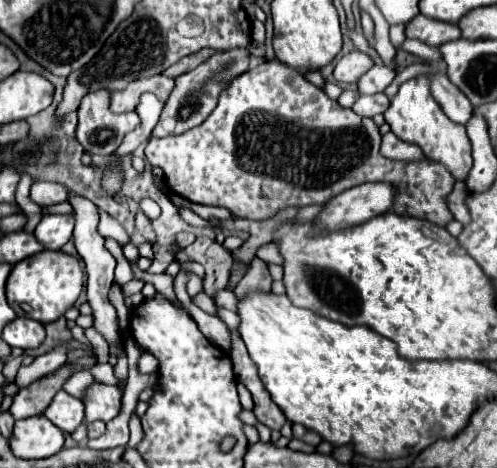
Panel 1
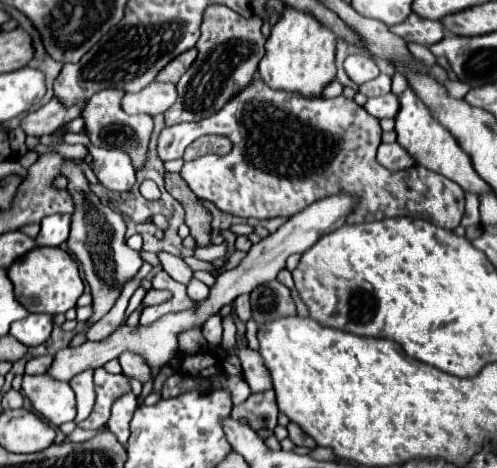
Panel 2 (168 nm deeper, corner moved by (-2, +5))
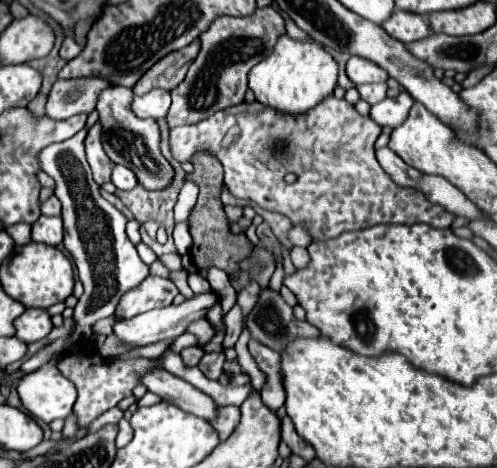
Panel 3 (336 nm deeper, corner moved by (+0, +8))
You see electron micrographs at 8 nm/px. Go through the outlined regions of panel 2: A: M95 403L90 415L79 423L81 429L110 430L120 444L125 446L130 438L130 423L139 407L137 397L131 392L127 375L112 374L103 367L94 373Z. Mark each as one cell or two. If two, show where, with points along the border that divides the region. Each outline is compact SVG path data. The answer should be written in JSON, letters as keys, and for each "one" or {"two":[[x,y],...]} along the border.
{"A":{"two":[[130,392],[125,392],[112,404],[105,427]]}}

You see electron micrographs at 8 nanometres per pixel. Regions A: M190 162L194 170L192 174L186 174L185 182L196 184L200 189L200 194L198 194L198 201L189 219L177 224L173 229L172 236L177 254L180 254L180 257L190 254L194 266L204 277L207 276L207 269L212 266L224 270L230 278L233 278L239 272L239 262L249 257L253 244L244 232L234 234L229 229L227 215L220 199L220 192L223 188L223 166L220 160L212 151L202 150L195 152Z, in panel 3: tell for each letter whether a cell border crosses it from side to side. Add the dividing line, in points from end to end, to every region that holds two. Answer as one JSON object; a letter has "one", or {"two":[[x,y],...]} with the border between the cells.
{"A":{"two":[[187,221],[187,228],[192,240],[189,253]]}}

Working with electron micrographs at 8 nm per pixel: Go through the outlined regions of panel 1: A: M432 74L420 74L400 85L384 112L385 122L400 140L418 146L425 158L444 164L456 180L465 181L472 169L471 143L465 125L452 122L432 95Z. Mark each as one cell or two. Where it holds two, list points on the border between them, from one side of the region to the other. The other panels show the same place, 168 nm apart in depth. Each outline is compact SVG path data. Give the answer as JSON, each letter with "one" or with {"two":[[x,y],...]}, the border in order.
{"A":"one"}

